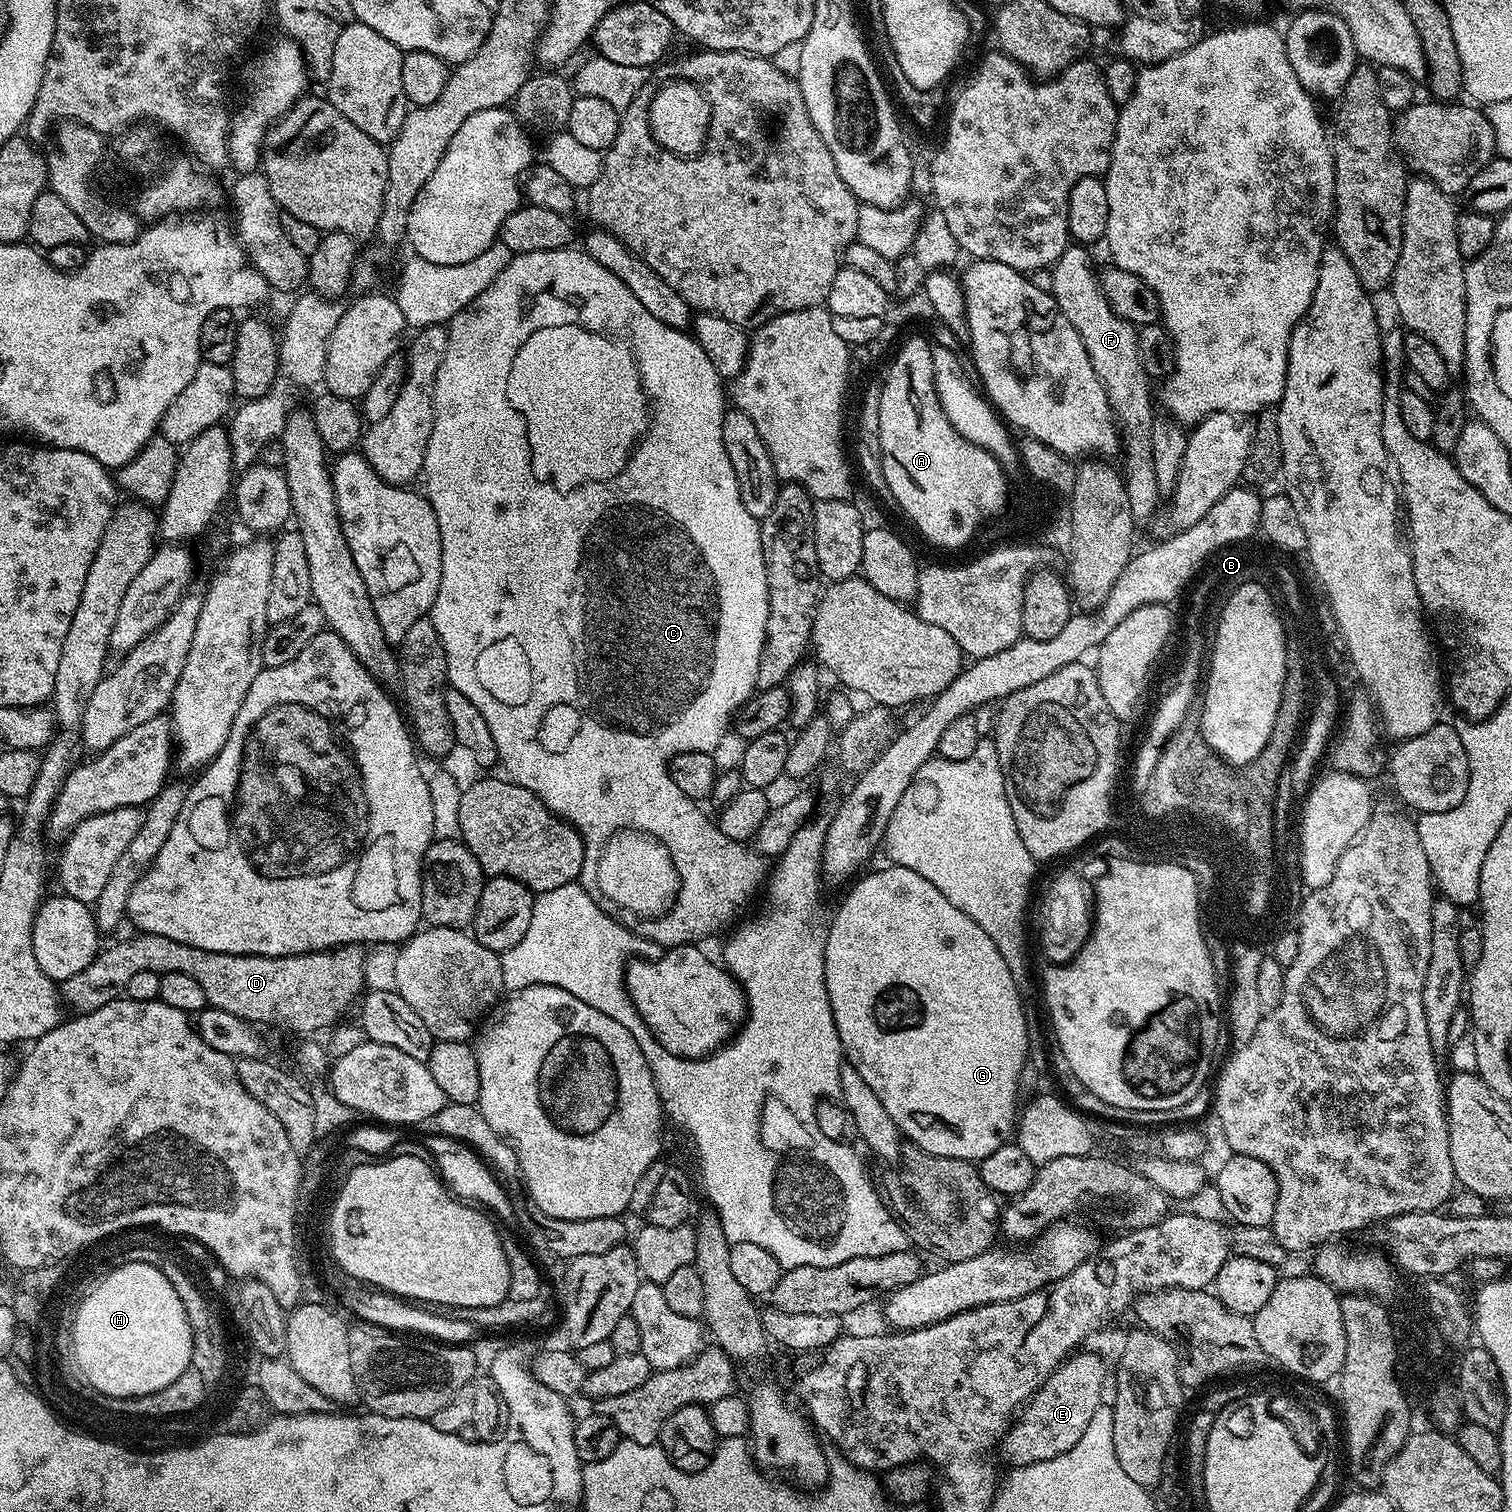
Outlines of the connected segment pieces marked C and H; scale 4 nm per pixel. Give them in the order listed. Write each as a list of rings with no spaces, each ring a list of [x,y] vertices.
[[[576,246],[559,248],[558,250],[542,250],[541,252],[522,254],[521,256],[513,255],[506,268],[490,282],[486,290],[478,294],[472,304],[468,304],[460,312],[454,314],[446,324],[446,327],[448,330],[448,349],[442,358],[442,366],[438,366],[438,374],[434,382],[434,422],[430,430],[430,442],[426,446],[422,481],[424,480],[425,488],[423,488],[423,491],[426,493],[428,500],[432,504],[434,514],[438,518],[438,534],[442,538],[442,578],[438,582],[438,594],[434,598],[430,609],[430,619],[434,630],[438,630],[438,638],[442,642],[444,653],[446,654],[446,666],[448,667],[447,683],[451,687],[457,688],[462,694],[466,694],[466,698],[470,698],[470,702],[474,702],[474,706],[478,706],[478,714],[482,714],[482,718],[486,718],[486,726],[490,726],[490,735],[494,738],[499,767],[504,767],[503,775],[507,779],[513,780],[518,786],[526,786],[526,790],[530,790],[530,794],[538,797],[554,815],[568,821],[579,832],[581,838],[584,839],[584,869],[579,874],[579,882],[573,882],[566,886],[557,886],[554,890],[546,890],[539,893],[534,902],[534,914],[530,918],[530,926],[526,929],[522,942],[518,942],[518,946],[500,953],[502,982],[504,983],[503,991],[511,994],[522,990],[526,986],[534,986],[535,984],[558,986],[562,990],[574,994],[574,998],[582,998],[582,1002],[586,1002],[586,1006],[594,1006],[594,1010],[602,1010],[602,1014],[606,1014],[606,1018],[614,1018],[614,1022],[618,1022],[621,1026],[626,1026],[626,1030],[630,1030],[631,1036],[634,1037],[634,1042],[638,1042],[638,1050],[642,1050],[642,1054],[652,1071],[652,1076],[656,1080],[656,1089],[660,1095],[660,1103],[664,1109],[665,1117],[671,1123],[673,1120],[692,1139],[692,1148],[696,1151],[696,1164],[700,1167],[700,1184],[704,1187],[704,1196],[712,1203],[709,1204],[711,1211],[715,1212],[716,1217],[722,1222],[722,1230],[726,1230],[726,1238],[732,1244],[755,1242],[758,1246],[764,1246],[766,1250],[770,1250],[770,1254],[774,1254],[774,1258],[778,1258],[781,1269],[784,1270],[797,1268],[798,1266],[826,1266],[829,1268],[830,1266],[838,1266],[838,1262],[850,1262],[852,1258],[870,1258],[871,1256],[881,1256],[882,1254],[909,1251],[910,1241],[908,1235],[904,1233],[904,1227],[889,1212],[888,1205],[882,1199],[877,1185],[876,1188],[872,1185],[872,1180],[868,1177],[868,1172],[864,1169],[863,1162],[856,1157],[855,1147],[852,1144],[834,1142],[830,1138],[826,1138],[826,1134],[822,1134],[822,1130],[818,1130],[818,1122],[816,1121],[817,1104],[812,1101],[812,1096],[818,1090],[822,1090],[822,1088],[839,1093],[840,1067],[846,1062],[844,1047],[838,1038],[838,1026],[834,1022],[834,1014],[832,1013],[830,998],[828,997],[826,982],[824,981],[824,947],[826,946],[828,933],[826,931],[826,912],[824,916],[824,896],[820,893],[820,884],[822,885],[820,859],[824,853],[825,825],[823,823],[809,822],[798,830],[798,834],[794,834],[790,846],[786,846],[784,853],[775,861],[776,869],[773,870],[772,877],[768,880],[768,901],[764,904],[764,913],[757,920],[748,920],[745,924],[738,925],[729,934],[728,941],[724,944],[724,960],[722,959],[722,964],[723,967],[732,973],[735,980],[740,981],[744,989],[744,999],[747,1004],[746,1015],[739,1025],[738,1031],[731,1037],[730,1042],[717,1048],[711,1056],[705,1056],[698,1060],[683,1060],[681,1056],[675,1056],[667,1052],[661,1044],[657,1044],[650,1034],[650,1030],[642,1022],[642,1018],[637,1014],[631,998],[628,997],[627,991],[622,987],[622,973],[629,963],[630,957],[633,955],[631,952],[636,948],[636,936],[626,925],[619,924],[610,913],[603,912],[596,905],[595,898],[588,893],[597,892],[602,899],[609,900],[610,903],[617,904],[620,908],[625,908],[630,915],[640,916],[640,921],[636,924],[638,935],[645,936],[646,939],[653,940],[656,944],[675,946],[678,944],[704,942],[700,940],[714,935],[715,932],[722,931],[724,924],[730,923],[747,906],[748,899],[752,896],[752,884],[756,884],[760,880],[759,862],[761,863],[761,861],[759,859],[756,859],[757,861],[752,860],[753,853],[751,851],[749,851],[750,853],[744,852],[745,845],[741,841],[726,838],[726,834],[722,834],[720,827],[714,823],[713,817],[711,820],[700,809],[703,807],[697,801],[691,800],[689,796],[684,796],[682,790],[678,790],[678,786],[674,786],[671,774],[668,772],[668,762],[673,760],[678,754],[683,752],[715,753],[717,751],[716,747],[723,742],[724,735],[730,732],[730,725],[733,723],[736,713],[754,695],[760,655],[762,655],[764,648],[764,627],[766,626],[768,614],[768,590],[767,567],[764,565],[763,546],[760,541],[761,521],[755,520],[746,511],[746,506],[742,506],[742,498],[738,490],[738,478],[734,474],[734,466],[730,466],[730,454],[726,454],[726,446],[722,442],[722,422],[724,421],[726,411],[726,405],[724,405],[724,400],[726,404],[726,388],[725,385],[724,388],[720,385],[723,384],[721,376],[714,370],[710,358],[706,358],[706,350],[702,350],[702,346],[698,346],[698,342],[687,331],[671,328],[666,326],[666,322],[654,318],[654,314],[650,314],[650,310],[646,310],[646,306],[642,306],[642,302],[638,302],[638,298],[634,298],[634,294],[630,294],[630,290],[626,290],[626,286],[622,286],[622,282],[618,282],[618,278],[614,278],[614,274],[610,274],[610,270],[606,270],[606,266],[598,266],[598,262],[594,262],[594,258],[590,258]]]
[[[134,1262],[116,1268],[91,1301],[82,1301],[73,1318],[72,1354],[83,1381],[113,1397],[154,1394],[191,1368],[190,1322],[160,1267]]]

